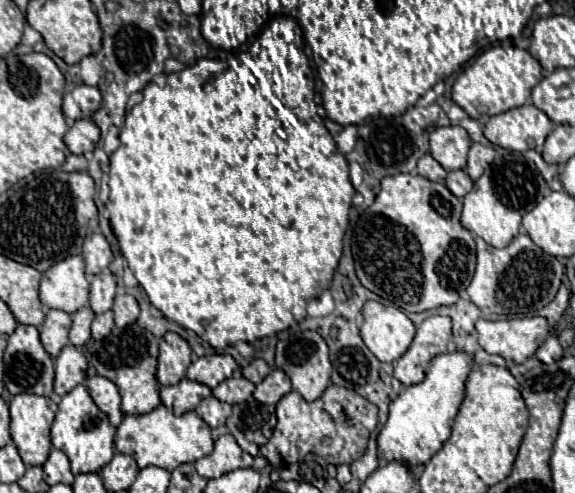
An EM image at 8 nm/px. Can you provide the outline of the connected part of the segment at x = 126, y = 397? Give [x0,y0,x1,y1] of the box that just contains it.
[91,324,161,414]

